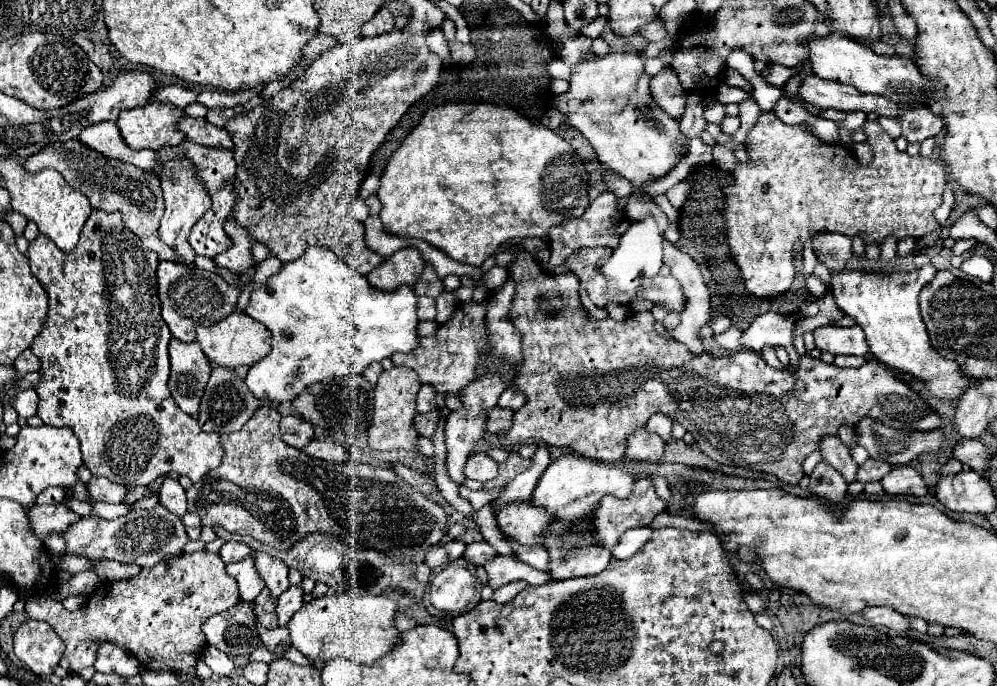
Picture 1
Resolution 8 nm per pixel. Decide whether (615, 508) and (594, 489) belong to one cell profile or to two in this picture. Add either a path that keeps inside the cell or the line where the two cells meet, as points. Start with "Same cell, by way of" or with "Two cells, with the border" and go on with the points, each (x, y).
Two cells, with the border (592, 524), (594, 510), (597, 510), (600, 502), (606, 496), (626, 499), (631, 494), (633, 487)

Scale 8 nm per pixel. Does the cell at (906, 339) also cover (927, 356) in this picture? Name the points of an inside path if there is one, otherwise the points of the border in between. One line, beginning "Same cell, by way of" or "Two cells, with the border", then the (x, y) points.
Same cell, by way of (918, 344)

